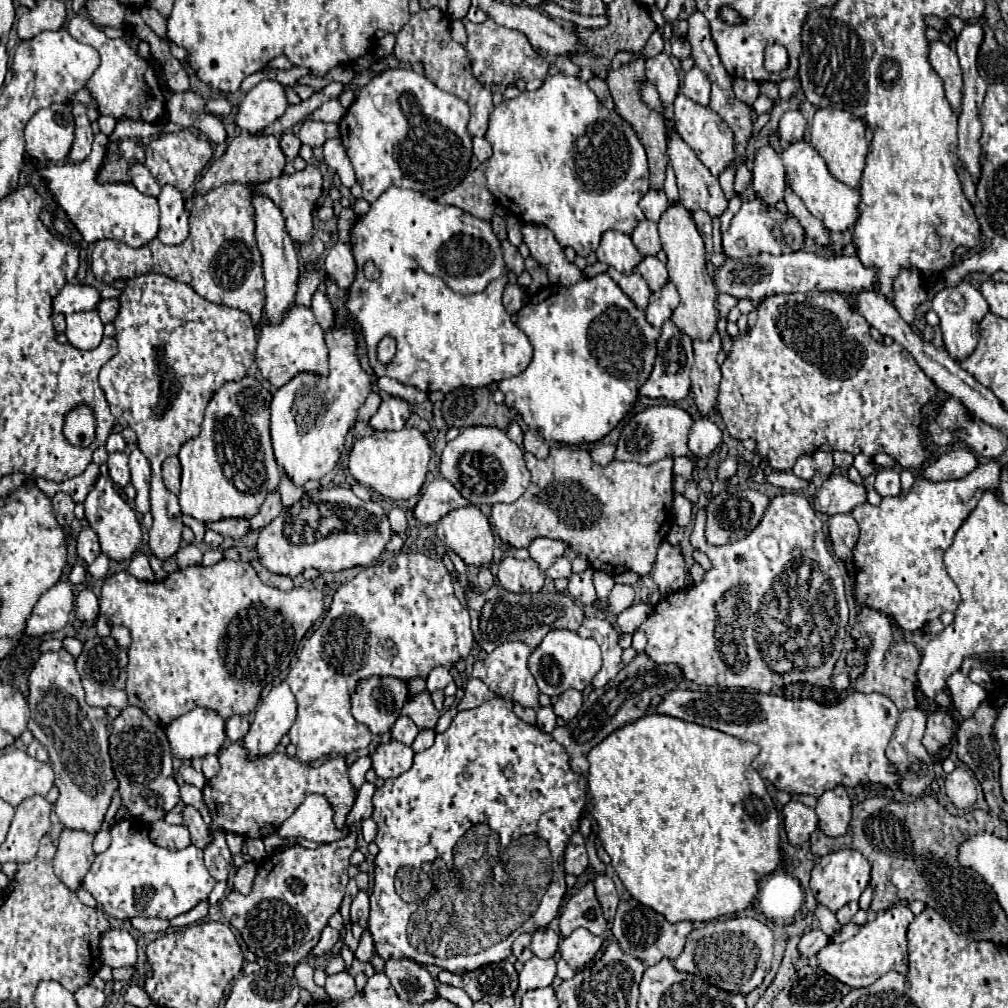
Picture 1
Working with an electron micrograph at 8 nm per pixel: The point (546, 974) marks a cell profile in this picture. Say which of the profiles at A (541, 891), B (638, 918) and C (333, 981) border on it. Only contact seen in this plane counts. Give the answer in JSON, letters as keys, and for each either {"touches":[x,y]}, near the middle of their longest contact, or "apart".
{"A":"apart","B":"apart","C":"apart"}

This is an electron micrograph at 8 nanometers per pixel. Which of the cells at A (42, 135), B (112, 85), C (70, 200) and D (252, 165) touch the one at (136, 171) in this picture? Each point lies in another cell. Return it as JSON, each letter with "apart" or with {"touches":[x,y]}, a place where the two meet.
{"A":"apart","B":"apart","C":{"touches":[141,191]},"D":"apart"}

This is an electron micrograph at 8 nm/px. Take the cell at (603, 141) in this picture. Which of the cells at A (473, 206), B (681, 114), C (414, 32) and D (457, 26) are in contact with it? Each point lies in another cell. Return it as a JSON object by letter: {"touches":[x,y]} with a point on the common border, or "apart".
{"A":{"touches":[487,187]},"B":"apart","C":{"touches":[488,121]},"D":"apart"}

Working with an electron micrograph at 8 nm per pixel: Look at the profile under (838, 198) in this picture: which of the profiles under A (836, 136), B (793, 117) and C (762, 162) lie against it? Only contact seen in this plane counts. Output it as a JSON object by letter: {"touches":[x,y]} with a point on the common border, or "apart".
{"A":{"touches":[826,166]},"B":{"touches":[795,141]},"C":{"touches":[784,166]}}

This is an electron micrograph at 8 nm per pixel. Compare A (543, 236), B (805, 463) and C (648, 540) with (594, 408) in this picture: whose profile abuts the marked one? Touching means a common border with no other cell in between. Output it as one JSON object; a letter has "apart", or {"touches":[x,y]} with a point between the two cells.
{"A":{"touches":[567,285]},"B":"apart","C":{"touches":[570,444]}}

